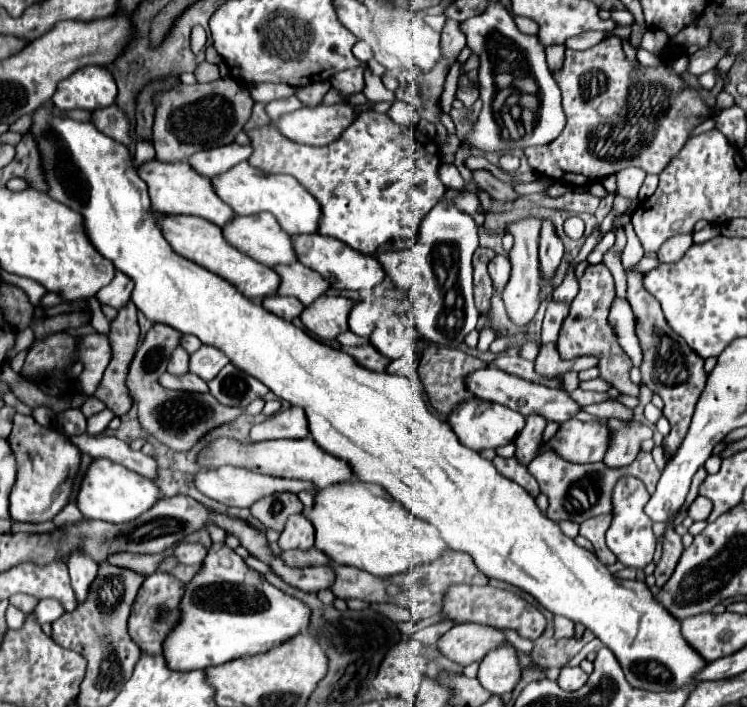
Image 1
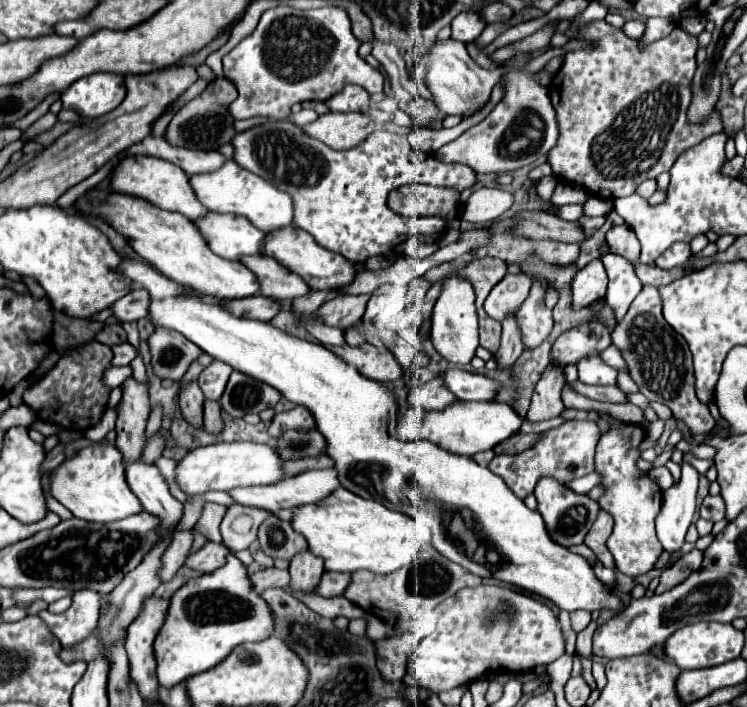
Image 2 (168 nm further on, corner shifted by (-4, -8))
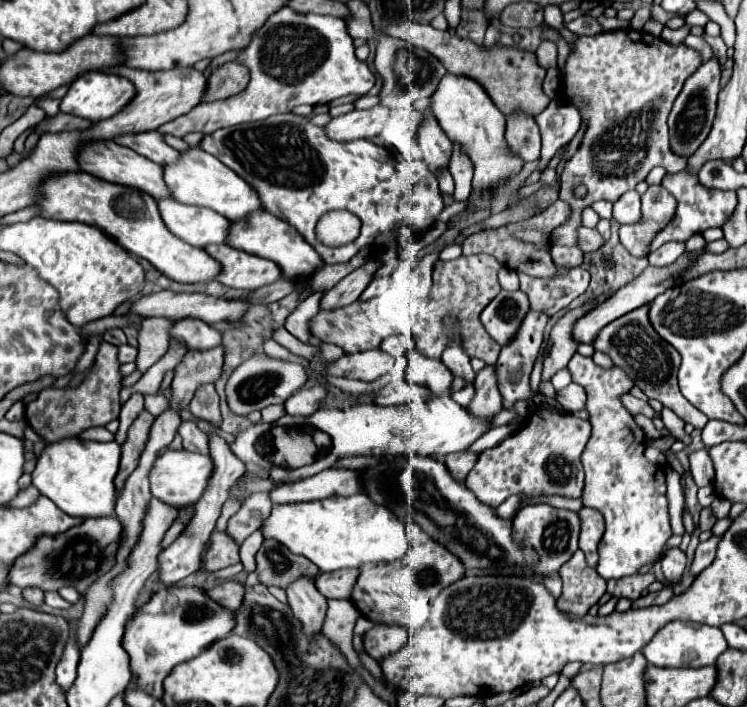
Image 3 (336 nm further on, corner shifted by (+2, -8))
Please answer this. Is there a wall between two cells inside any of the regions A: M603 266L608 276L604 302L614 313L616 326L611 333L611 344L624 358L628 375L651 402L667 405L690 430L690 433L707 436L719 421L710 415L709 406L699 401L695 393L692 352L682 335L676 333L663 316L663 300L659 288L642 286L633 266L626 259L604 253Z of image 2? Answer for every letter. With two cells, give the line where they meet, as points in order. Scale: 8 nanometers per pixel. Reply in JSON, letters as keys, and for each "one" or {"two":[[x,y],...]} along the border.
{"A":{"two":[[642,286],[641,290],[629,304],[626,312],[617,321]]}}

